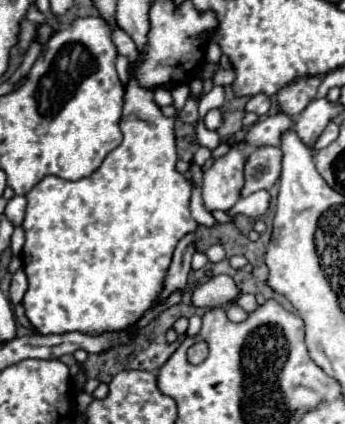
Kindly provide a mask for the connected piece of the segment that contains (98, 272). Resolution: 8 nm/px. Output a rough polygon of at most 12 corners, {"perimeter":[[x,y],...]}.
{"perimeter":[[136,79],[124,141],[44,177],[22,227],[40,335],[122,331],[198,227],[174,117]]}

